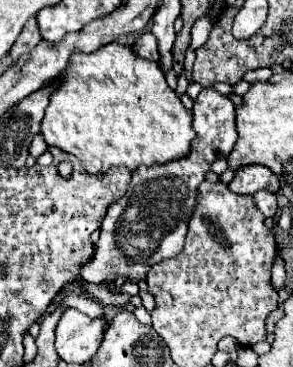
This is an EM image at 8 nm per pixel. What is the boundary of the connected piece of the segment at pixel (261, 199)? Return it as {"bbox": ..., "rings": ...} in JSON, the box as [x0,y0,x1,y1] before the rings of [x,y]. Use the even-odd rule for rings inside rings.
{"bbox":[253,190,277,218],"rings":[[[259,190],[259,192],[253,194],[253,202],[267,218],[273,218],[277,214],[277,198],[275,198],[273,192]]]}

